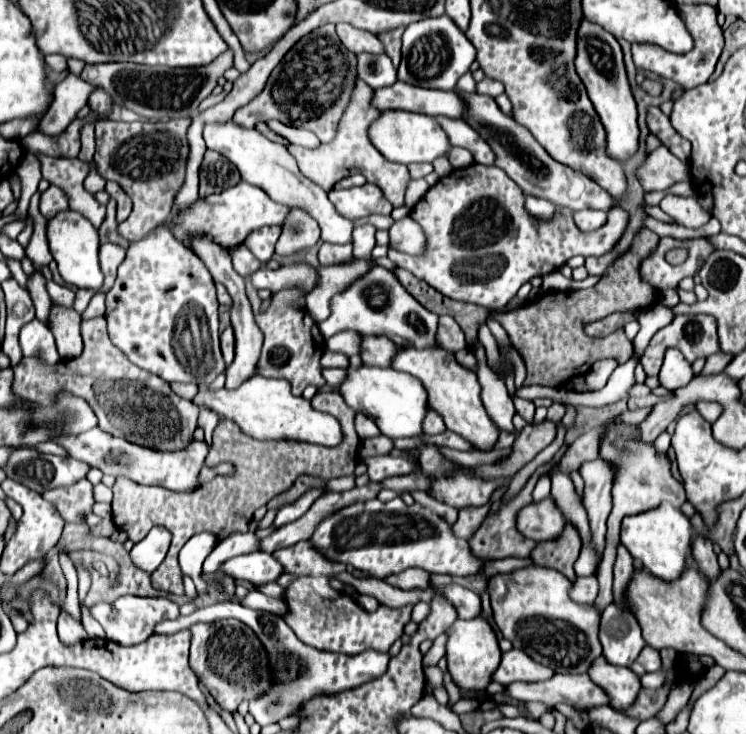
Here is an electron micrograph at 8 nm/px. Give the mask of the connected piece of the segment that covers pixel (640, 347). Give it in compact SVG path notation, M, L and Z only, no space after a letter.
M656 303L654 307L644 309L644 311L638 315L640 331L638 331L638 335L634 337L634 343L632 343L632 345L634 345L634 355L636 355L636 359L642 357L642 353L644 353L644 349L646 349L646 345L650 343L652 335L654 335L658 329L662 329L666 323L670 323L672 319L674 319L672 311L670 311L670 309L658 309L658 303Z

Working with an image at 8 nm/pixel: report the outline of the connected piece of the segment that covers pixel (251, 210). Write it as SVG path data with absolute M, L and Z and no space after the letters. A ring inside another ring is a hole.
M240 181L236 187L230 187L222 193L214 193L204 199L198 199L194 207L186 207L186 211L182 211L182 215L178 219L172 219L166 227L170 227L170 231L174 231L174 237L182 239L186 247L190 247L190 235L204 233L210 235L210 239L214 239L214 243L218 243L220 247L232 249L242 245L246 235L250 235L250 231L256 231L258 227L268 227L268 225L282 227L286 215L288 215L288 207L274 203L260 187Z

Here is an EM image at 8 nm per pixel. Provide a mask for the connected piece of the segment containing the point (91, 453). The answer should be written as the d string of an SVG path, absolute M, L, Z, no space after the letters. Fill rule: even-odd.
M98 427L88 431L88 433L76 435L76 437L58 437L56 441L62 443L62 447L66 447L70 451L70 455L88 463L90 467L100 469L106 475L122 475L134 483L158 485L158 487L166 487L172 491L194 489L196 481L198 481L198 473L200 473L204 459L208 455L208 443L206 441L192 441L182 451L154 451L154 449L148 449L142 445L134 445L126 439L112 437L104 431L100 431Z

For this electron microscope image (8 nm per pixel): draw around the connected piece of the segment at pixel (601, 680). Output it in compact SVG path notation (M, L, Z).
M602 655L590 665L588 675L596 685L600 685L610 695L614 709L630 707L640 691L638 675L634 675L628 667L606 663Z

